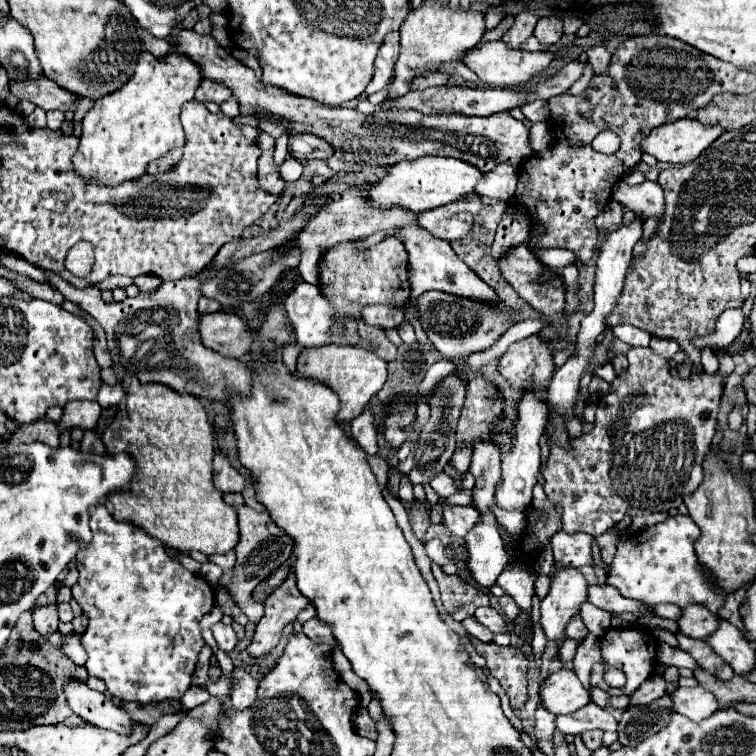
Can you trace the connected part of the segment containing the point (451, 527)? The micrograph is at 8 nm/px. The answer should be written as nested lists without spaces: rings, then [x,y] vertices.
[[[443,505],[443,520],[446,530],[452,536],[464,538],[478,522],[480,522],[480,512],[474,506],[449,506]]]

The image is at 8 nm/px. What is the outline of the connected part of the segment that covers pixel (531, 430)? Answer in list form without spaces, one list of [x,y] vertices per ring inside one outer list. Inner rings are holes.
[[[524,392],[522,400],[518,402],[518,420],[514,426],[514,440],[508,454],[502,460],[502,478],[496,484],[496,502],[502,508],[524,512],[530,506],[532,488],[540,472],[538,440],[544,434],[544,424],[548,424],[548,408],[544,408],[544,396],[536,396],[536,392]]]

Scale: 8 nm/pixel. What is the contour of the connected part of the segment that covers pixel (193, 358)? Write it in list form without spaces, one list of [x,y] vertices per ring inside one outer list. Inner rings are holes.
[[[196,274],[184,280],[176,282],[162,282],[154,292],[148,294],[138,294],[134,298],[126,298],[122,302],[110,302],[106,304],[100,298],[98,288],[84,288],[76,290],[68,284],[64,284],[62,294],[78,304],[82,310],[86,310],[98,324],[104,326],[106,336],[108,336],[108,348],[114,360],[114,370],[118,376],[122,376],[126,370],[132,372],[140,382],[158,382],[164,384],[180,394],[194,394],[204,400],[226,400],[226,390],[232,388],[238,394],[248,394],[250,392],[250,380],[252,372],[248,366],[240,360],[220,356],[206,348],[200,342],[200,336],[196,332],[196,322],[198,322],[198,298],[200,294],[200,282],[204,282],[204,274]],[[152,310],[166,310],[166,318],[160,322],[166,332],[160,332],[160,340],[140,344],[134,352],[126,352],[120,348],[120,336],[130,334],[130,324],[142,320],[142,316],[150,316]]]

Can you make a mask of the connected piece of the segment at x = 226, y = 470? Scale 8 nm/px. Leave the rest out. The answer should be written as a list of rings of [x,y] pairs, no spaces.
[[[216,454],[216,456],[214,456],[212,482],[214,482],[216,490],[222,492],[222,494],[242,492],[242,488],[246,486],[244,478],[238,474],[238,470],[234,470],[234,468],[230,466],[230,462],[228,462],[222,454]]]

